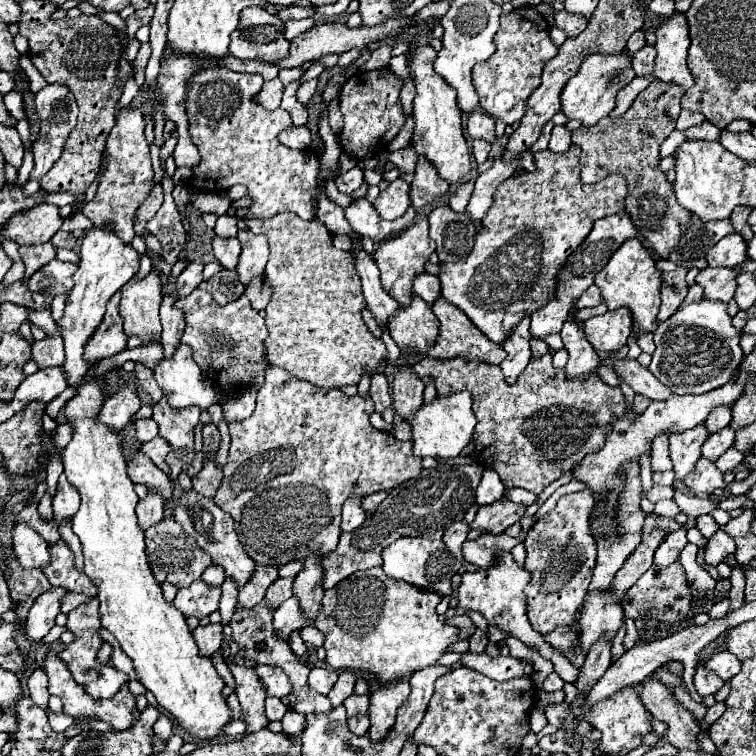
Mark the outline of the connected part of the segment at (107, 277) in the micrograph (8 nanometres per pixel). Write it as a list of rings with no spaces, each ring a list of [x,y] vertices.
[[[94,226],[86,232],[82,240],[82,250],[80,250],[80,266],[78,266],[78,272],[74,274],[76,284],[68,294],[64,316],[58,320],[58,328],[66,350],[62,370],[66,374],[68,386],[78,386],[94,366],[94,362],[88,362],[84,358],[84,346],[96,332],[98,324],[104,320],[106,304],[110,302],[110,298],[138,272],[138,268],[140,268],[138,252],[132,246],[122,244],[122,240],[118,240],[118,236],[110,232],[110,228]]]

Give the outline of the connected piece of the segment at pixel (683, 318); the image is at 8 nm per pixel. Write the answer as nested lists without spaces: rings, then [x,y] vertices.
[[[706,300],[686,304],[676,310],[668,320],[660,322],[654,330],[656,350],[648,370],[672,390],[672,394],[706,394],[724,386],[742,362],[740,332],[732,326],[732,318],[726,312],[726,304],[718,300]]]

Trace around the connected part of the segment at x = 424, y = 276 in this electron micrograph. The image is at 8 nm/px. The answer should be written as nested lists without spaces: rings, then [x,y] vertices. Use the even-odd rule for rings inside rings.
[[[428,272],[416,274],[412,280],[412,290],[428,304],[432,304],[436,298],[440,298],[440,280],[438,276],[432,276]]]

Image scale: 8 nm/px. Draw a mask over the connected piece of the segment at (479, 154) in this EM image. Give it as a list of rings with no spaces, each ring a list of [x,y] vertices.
[[[472,140],[472,154],[474,154],[474,158],[476,158],[478,164],[482,164],[482,162],[488,160],[490,148],[492,148],[492,144],[486,142],[486,140]]]

